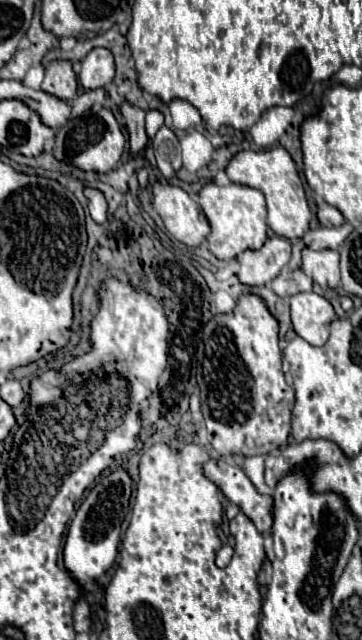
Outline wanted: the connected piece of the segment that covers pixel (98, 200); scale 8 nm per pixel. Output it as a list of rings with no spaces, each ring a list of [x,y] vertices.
[[[87,188],[85,196],[88,199],[88,210],[92,219],[99,224],[105,222],[107,219],[107,202],[105,202],[103,194],[95,188]]]

